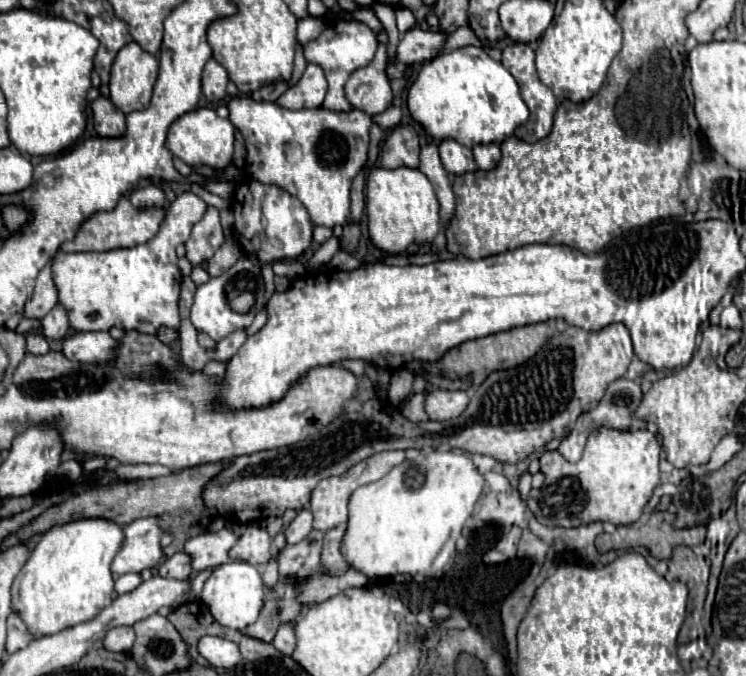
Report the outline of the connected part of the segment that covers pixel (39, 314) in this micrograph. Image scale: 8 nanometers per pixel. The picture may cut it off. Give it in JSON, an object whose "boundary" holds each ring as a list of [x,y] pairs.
{"boundary":[[[48,262],[42,268],[42,272],[38,274],[36,288],[34,288],[34,294],[32,294],[32,300],[30,300],[30,308],[28,308],[28,304],[24,306],[24,318],[42,320],[56,304],[58,304],[58,290],[54,286],[52,268],[50,268],[50,262]]]}

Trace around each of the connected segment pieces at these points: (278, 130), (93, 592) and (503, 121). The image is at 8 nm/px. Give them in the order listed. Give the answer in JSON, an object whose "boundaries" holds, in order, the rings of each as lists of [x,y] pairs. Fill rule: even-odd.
{"boundaries":[[[[238,96],[228,102],[230,122],[242,132],[246,140],[246,174],[262,184],[276,184],[288,194],[296,196],[308,210],[314,226],[344,226],[350,216],[350,186],[356,174],[366,166],[368,160],[368,130],[372,118],[362,110],[352,112],[332,112],[326,108],[304,108],[304,110],[286,110],[278,104],[256,102],[250,96]]],[[[104,518],[74,520],[50,528],[34,546],[28,562],[12,584],[12,606],[34,638],[50,636],[92,620],[112,602],[114,580],[110,562],[124,544],[122,526]]],[[[476,46],[438,54],[426,62],[408,88],[408,110],[432,138],[460,140],[466,148],[490,142],[500,144],[530,116],[514,76]]]]}

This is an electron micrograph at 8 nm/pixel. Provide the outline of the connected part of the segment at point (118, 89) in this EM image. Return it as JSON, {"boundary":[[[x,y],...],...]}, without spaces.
{"boundary":[[[136,42],[126,44],[110,70],[110,100],[124,114],[144,110],[158,76],[158,60]]]}

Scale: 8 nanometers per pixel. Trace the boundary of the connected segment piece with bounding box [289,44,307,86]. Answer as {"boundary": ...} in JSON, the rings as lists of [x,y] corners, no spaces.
{"boundary":[[[296,44],[296,52],[294,58],[294,70],[292,77],[289,80],[290,86],[294,86],[298,80],[300,80],[304,70],[306,68],[307,62],[304,58],[304,47]]]}

